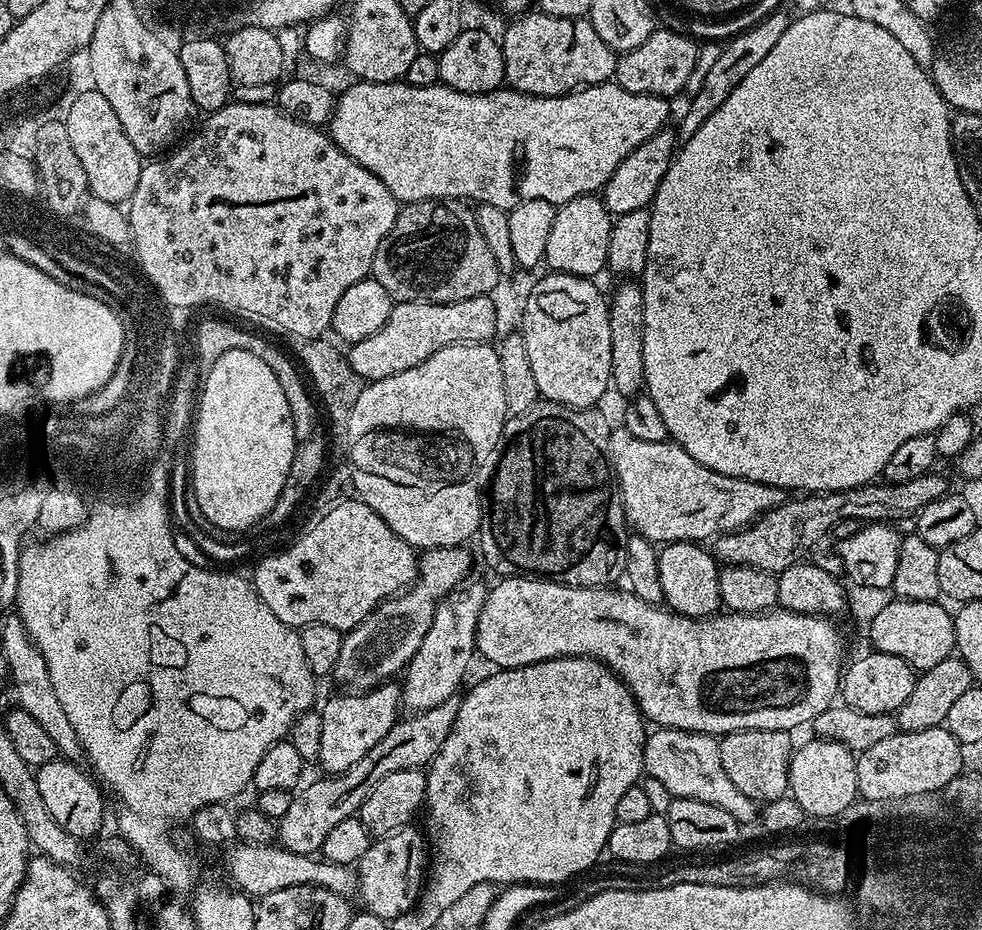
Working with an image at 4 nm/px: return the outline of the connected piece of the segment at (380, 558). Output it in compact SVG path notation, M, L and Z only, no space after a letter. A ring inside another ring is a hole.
M344 498L341 500L344 501L341 504L334 505L313 528L306 529L289 548L284 548L281 552L276 552L273 556L258 561L256 569L253 570L252 576L250 575L250 583L262 598L262 602L266 602L266 606L270 606L270 610L274 610L274 614L279 620L286 622L297 630L308 624L321 624L322 626L334 626L334 630L338 630L341 634L349 632L354 626L358 626L358 622L362 622L369 616L383 600L405 591L416 579L418 571L417 549L407 544L402 538L398 538L398 534L394 534L394 530L390 530L390 526L386 526L386 522L382 522L382 518L378 518L378 514L374 514L374 510L370 510L370 506L366 506L358 498Z

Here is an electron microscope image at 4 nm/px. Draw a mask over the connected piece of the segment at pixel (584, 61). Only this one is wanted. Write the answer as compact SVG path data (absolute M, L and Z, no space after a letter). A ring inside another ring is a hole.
M529 10L517 15L516 20L500 40L500 49L504 59L504 79L507 87L514 92L525 92L527 96L565 96L567 92L575 92L585 86L603 84L613 79L616 71L617 53L613 52L602 38L598 38L598 30L594 30L592 21L587 18L558 18L548 16L539 10Z

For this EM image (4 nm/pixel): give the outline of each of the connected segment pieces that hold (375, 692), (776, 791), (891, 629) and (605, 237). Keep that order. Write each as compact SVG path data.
M385 682L368 692L340 694L344 696L332 696L325 702L324 708L319 709L322 718L322 750L318 761L319 767L325 768L325 773L350 770L358 758L365 756L366 750L378 746L378 742L390 734L402 712L400 689L399 683Z
M747 728L741 732L729 732L719 737L722 768L730 777L730 782L746 794L746 798L767 802L789 795L788 763L794 751L792 732L782 730L758 730Z
M895 598L866 624L866 630L875 651L894 654L894 658L902 658L914 670L938 666L938 662L953 655L956 646L953 613L936 600L918 602Z
M596 194L579 196L559 205L554 214L554 226L550 226L550 239L546 242L544 264L550 266L552 272L596 278L600 271L605 271L608 263L613 219L603 199Z

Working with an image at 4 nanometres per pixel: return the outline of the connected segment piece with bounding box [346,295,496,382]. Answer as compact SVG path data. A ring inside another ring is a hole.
M491 295L466 298L462 302L429 304L427 300L401 300L393 303L390 318L370 338L362 338L347 349L350 366L364 382L402 374L430 354L455 344L483 344L496 332L496 304Z

